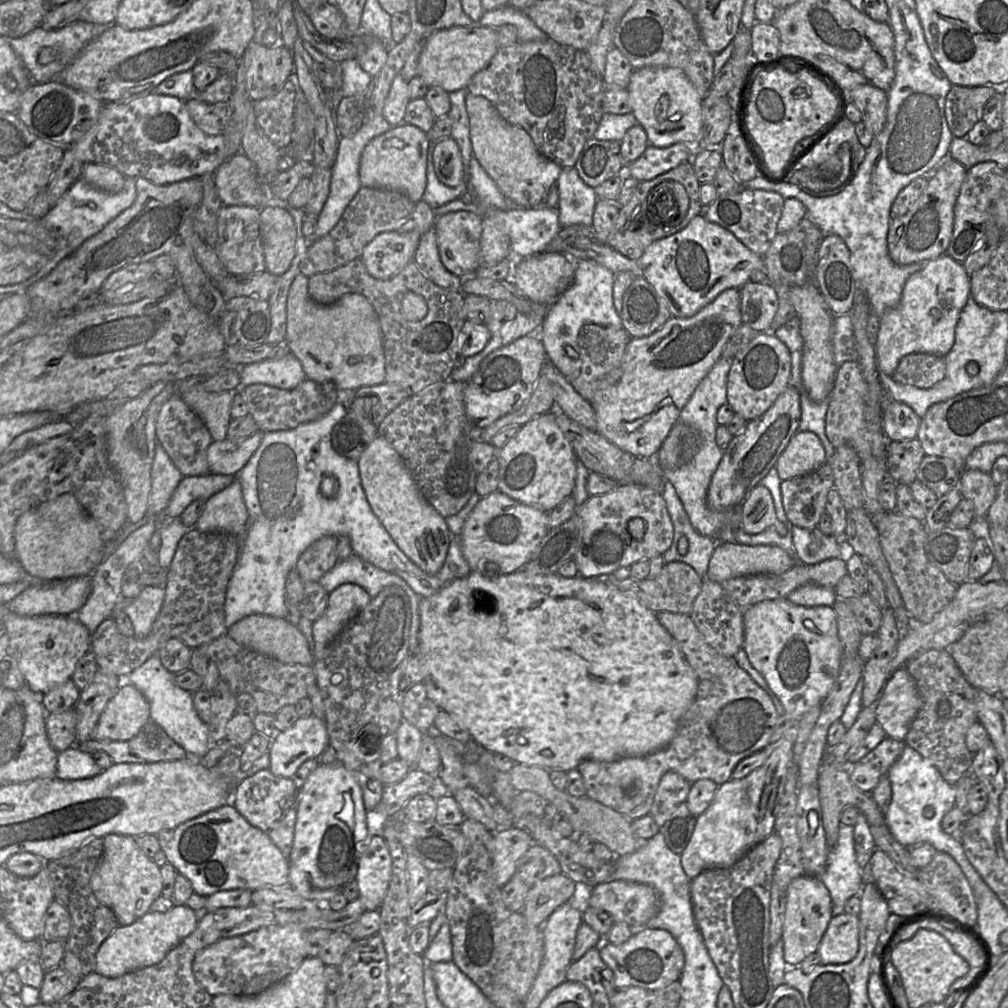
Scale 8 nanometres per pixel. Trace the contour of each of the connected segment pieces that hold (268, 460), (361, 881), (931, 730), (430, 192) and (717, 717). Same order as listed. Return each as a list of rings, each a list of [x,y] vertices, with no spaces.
[[[338,390],[338,402],[322,418],[290,430],[265,432],[256,452],[237,474],[248,512],[247,529],[239,539],[239,555],[226,590],[224,618],[226,628],[241,619],[260,614],[285,618],[286,579],[305,550],[326,535],[347,536],[352,551],[372,565],[402,578],[416,594],[430,597],[453,580],[466,577],[472,571],[464,558],[460,541],[452,537],[445,562],[436,574],[427,574],[413,563],[397,546],[385,527],[373,513],[363,490],[358,461],[339,455],[332,447],[334,426],[347,414],[356,390]]]
[[[375,828],[360,857],[356,881],[359,898],[368,910],[379,910],[389,887],[392,858],[383,836]]]
[[[929,650],[906,666],[921,697],[921,707],[912,721],[905,743],[929,760],[950,785],[971,771],[973,754],[965,743],[969,727],[978,722],[977,689],[965,679],[948,650]]]
[[[430,148],[430,152],[427,153],[427,183],[422,200],[435,210],[455,199],[459,199],[466,191],[468,189],[465,182],[457,187],[448,187],[440,182],[434,170],[433,148]]]
[[[660,612],[656,613],[656,617],[679,645],[698,682],[696,696],[680,718],[674,738],[666,747],[646,756],[627,757],[611,762],[588,759],[576,768],[583,777],[586,797],[614,809],[629,820],[649,814],[660,779],[666,772],[676,772],[690,784],[697,780],[709,779],[721,785],[731,780],[731,774],[741,760],[768,748],[780,717],[766,691],[738,666],[735,657],[725,657],[709,646],[689,615]]]

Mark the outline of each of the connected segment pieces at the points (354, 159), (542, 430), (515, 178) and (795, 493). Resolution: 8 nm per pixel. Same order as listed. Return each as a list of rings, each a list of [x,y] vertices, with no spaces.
[[[383,116],[376,117],[369,121],[364,121],[359,130],[351,137],[341,137],[338,143],[338,150],[335,163],[332,167],[332,177],[330,180],[330,191],[328,198],[320,212],[312,242],[315,242],[324,237],[338,223],[344,210],[362,187],[359,177],[360,158],[365,147],[375,137],[386,133],[392,126],[385,120]]]
[[[553,412],[539,415],[521,426],[519,432],[497,451],[497,459],[498,491],[520,503],[549,512],[573,493],[578,458],[557,425]]]
[[[468,92],[465,103],[470,120],[473,154],[481,166],[500,191],[514,203],[531,209],[539,207],[547,198],[551,186],[557,182],[563,167],[542,155],[530,134],[502,118],[485,97]]]
[[[828,462],[810,474],[782,481],[784,512],[793,526],[817,528],[826,512],[827,494],[833,486],[833,472]]]

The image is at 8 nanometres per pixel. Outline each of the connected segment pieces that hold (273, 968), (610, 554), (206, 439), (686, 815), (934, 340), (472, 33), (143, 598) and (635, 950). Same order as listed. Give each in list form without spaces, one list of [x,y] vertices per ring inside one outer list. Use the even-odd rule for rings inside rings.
[[[270,925],[221,939],[198,952],[193,961],[197,981],[212,996],[256,995],[293,973],[308,957],[304,930],[297,925]]]
[[[619,484],[615,489],[602,495],[590,496],[582,505],[577,506],[575,514],[581,521],[581,543],[574,555],[579,575],[584,578],[606,578],[619,568],[629,568],[642,560],[651,560],[663,555],[672,545],[673,524],[667,511],[663,496],[651,488],[636,484]],[[641,518],[646,523],[646,532],[641,540],[635,540],[627,530],[628,522]]]
[[[172,396],[159,409],[155,422],[156,441],[159,443],[183,476],[210,474],[207,448],[213,439],[203,421],[182,400]]]
[[[686,802],[679,804],[667,821],[660,827],[667,847],[675,854],[681,855],[686,848],[695,826],[694,817]]]
[[[946,253],[925,262],[924,267],[905,282],[899,303],[879,319],[874,344],[878,370],[891,376],[900,359],[914,353],[944,357],[954,344],[959,314],[969,296],[970,276],[962,263]]]
[[[475,24],[442,29],[424,41],[418,61],[418,75],[430,87],[440,87],[448,93],[466,89],[472,77],[489,64],[498,50],[497,28]]]
[[[145,586],[136,598],[128,601],[124,612],[131,621],[135,638],[143,639],[150,633],[164,597],[164,588]]]
[[[641,927],[634,929],[632,936],[620,945],[601,939],[595,946],[604,963],[613,973],[616,990],[640,987],[653,992],[679,981],[684,969],[684,953],[676,939],[663,929]]]

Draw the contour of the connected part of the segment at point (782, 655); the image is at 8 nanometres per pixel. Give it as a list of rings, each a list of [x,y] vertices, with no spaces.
[[[788,598],[762,601],[749,608],[744,615],[743,650],[781,701],[785,715],[799,722],[811,708],[822,703],[837,680],[843,656],[837,614],[833,607],[803,607],[793,604]]]

